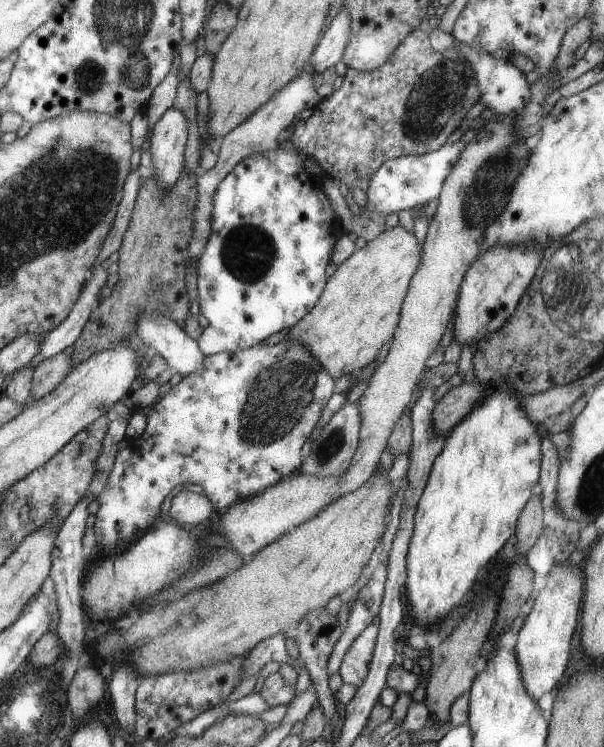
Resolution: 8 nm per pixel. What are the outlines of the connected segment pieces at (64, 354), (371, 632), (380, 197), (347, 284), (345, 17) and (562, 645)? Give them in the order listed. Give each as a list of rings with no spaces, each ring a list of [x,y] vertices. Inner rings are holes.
[[[64,350],[38,364],[34,370],[33,382],[30,388],[32,398],[42,398],[54,390],[72,369],[70,351]]]
[[[372,623],[352,642],[339,668],[344,683],[360,688],[366,682],[377,648],[378,633],[379,627]]]
[[[458,140],[426,155],[404,155],[382,164],[370,183],[369,203],[361,208],[362,213],[374,210],[374,212],[384,212],[388,215],[401,210],[411,210],[420,204],[437,199],[444,190],[445,180],[453,171],[454,164],[461,159],[465,148],[466,143]]]
[[[402,226],[384,229],[367,244],[355,250],[330,277],[329,284],[321,295],[317,306],[289,329],[287,339],[298,340],[305,344],[308,352],[325,365],[326,372],[334,376],[334,380],[344,375],[350,375],[375,362],[380,349],[397,332],[398,322],[401,320],[402,303],[405,302],[409,286],[418,267],[421,266],[421,256],[424,254],[424,245],[412,232]]]
[[[343,7],[330,22],[326,34],[322,36],[321,43],[310,59],[309,66],[313,71],[322,74],[324,70],[335,66],[341,60],[346,44],[350,40],[350,26],[352,26],[350,22],[352,22],[350,12],[348,8]]]
[[[567,561],[554,563],[553,570],[541,579],[541,587],[536,591],[534,604],[528,614],[522,628],[517,636],[511,640],[517,653],[518,664],[521,665],[522,680],[525,680],[526,692],[534,697],[534,700],[541,698],[545,692],[555,688],[560,682],[568,660],[570,660],[570,652],[572,652],[572,632],[576,630],[578,624],[578,612],[580,612],[580,604],[582,604],[582,570],[577,565],[570,565]]]

